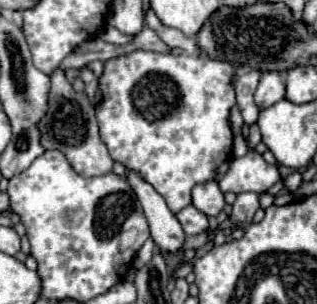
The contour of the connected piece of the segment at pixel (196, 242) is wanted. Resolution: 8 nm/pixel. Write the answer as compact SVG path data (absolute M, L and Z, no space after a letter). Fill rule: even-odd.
M201 232L201 234L197 234L197 236L187 236L185 238L185 244L183 244L183 248L181 248L181 252L183 250L189 250L189 248L193 248L193 250L197 250L197 248L201 248L205 242L207 242L207 232Z

